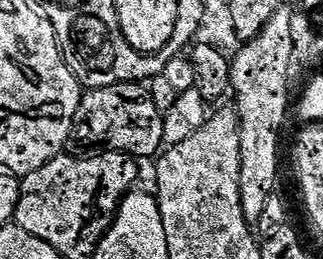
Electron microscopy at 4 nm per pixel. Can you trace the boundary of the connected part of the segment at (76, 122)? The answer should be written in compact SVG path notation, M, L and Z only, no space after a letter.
M139 83L93 88L81 95L80 105L72 119L71 139L89 144L92 150L125 152L133 158L155 157L161 151L160 143L164 140L164 120L165 117Z

